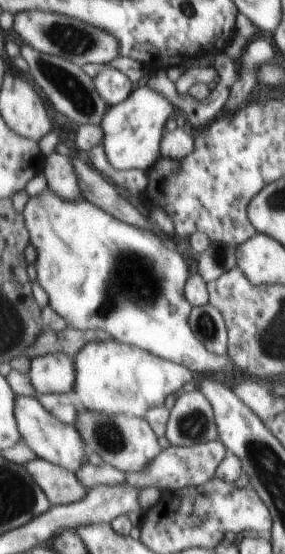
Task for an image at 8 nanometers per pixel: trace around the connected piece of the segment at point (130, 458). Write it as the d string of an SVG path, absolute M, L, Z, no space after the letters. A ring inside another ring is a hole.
M78 408L76 427L82 433L88 452L102 456L106 464L113 465L120 471L139 471L146 469L159 454L163 453L159 435L152 429L151 423L136 415L102 415L88 409Z

